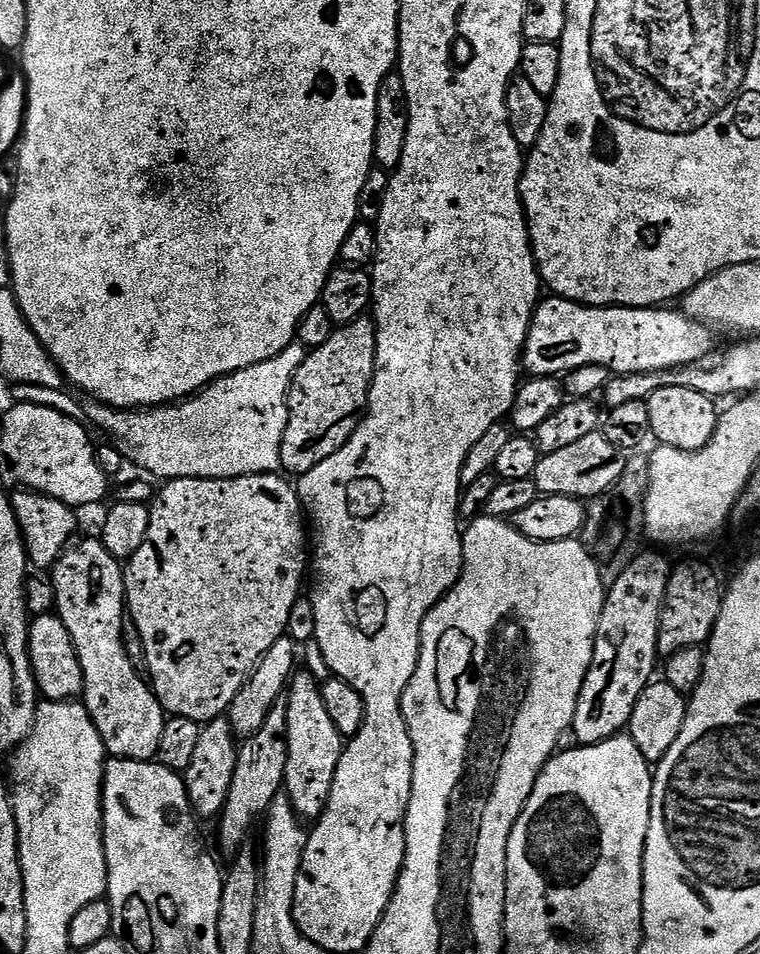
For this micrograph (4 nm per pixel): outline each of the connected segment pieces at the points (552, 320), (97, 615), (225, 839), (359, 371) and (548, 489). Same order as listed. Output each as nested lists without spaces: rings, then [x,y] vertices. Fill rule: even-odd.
[[[549,295],[537,304],[528,337],[524,343],[522,368],[529,377],[555,376],[572,372],[578,366],[602,366],[617,376],[642,374],[643,372],[661,372],[671,368],[684,368],[698,362],[704,356],[711,356],[713,329],[706,324],[692,320],[682,310],[676,312],[672,306],[655,308],[593,308],[590,304],[575,304],[573,300],[564,300],[561,296]]]
[[[98,538],[84,540],[80,545],[69,547],[64,555],[50,569],[50,583],[56,596],[55,615],[70,630],[82,662],[84,695],[82,703],[90,714],[94,726],[104,743],[105,753],[117,760],[155,761],[158,754],[158,742],[162,742],[162,730],[166,713],[152,691],[149,681],[139,676],[124,649],[122,622],[126,618],[126,601],[124,599],[124,568],[121,561],[111,556]]]
[[[277,702],[266,714],[266,720],[252,736],[239,745],[238,766],[234,770],[234,779],[230,782],[230,794],[226,794],[226,806],[220,811],[218,823],[220,829],[216,836],[220,839],[220,848],[227,854],[235,854],[249,843],[248,835],[252,827],[267,813],[276,797],[281,795],[286,774],[286,710],[284,704]]]
[[[368,314],[349,324],[333,327],[330,338],[305,355],[288,388],[288,421],[280,443],[280,467],[285,473],[293,472],[296,478],[306,475],[318,466],[318,462],[326,462],[326,458],[330,458],[330,454],[334,454],[334,450],[342,447],[354,434],[364,409],[368,407],[368,391],[375,369],[376,321]]]
[[[597,431],[555,454],[541,456],[531,480],[536,483],[536,491],[541,497],[569,496],[587,502],[618,482],[625,459],[625,453]]]

